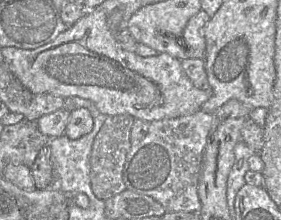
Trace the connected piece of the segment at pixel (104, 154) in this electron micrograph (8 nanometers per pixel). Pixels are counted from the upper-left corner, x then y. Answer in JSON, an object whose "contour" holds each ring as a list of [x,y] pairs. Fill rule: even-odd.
{"contour":[[[129,114],[108,116],[96,135],[90,154],[90,182],[95,196],[107,200],[126,188],[123,180],[123,169],[126,157],[131,149],[131,129],[135,118]]]}

